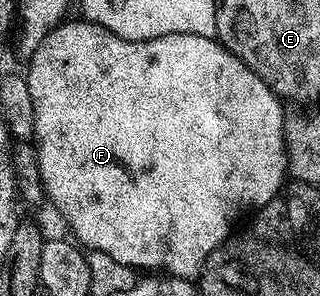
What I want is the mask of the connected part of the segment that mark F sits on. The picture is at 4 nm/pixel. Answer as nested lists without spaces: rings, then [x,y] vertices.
[[[67,18],[57,24],[46,35],[44,42],[36,46],[34,53],[28,57],[27,64],[30,65],[24,69],[28,94],[32,94],[32,110],[36,110],[34,140],[46,200],[58,207],[59,214],[74,231],[73,239],[83,249],[108,254],[108,258],[116,258],[116,262],[124,262],[135,270],[146,268],[142,270],[157,270],[162,274],[183,278],[197,277],[212,250],[220,247],[231,235],[242,208],[257,210],[264,207],[283,191],[287,183],[286,143],[282,129],[283,101],[240,57],[233,56],[217,39],[196,34],[168,34],[151,40],[125,40],[104,26],[93,24],[85,18],[77,19]]]

